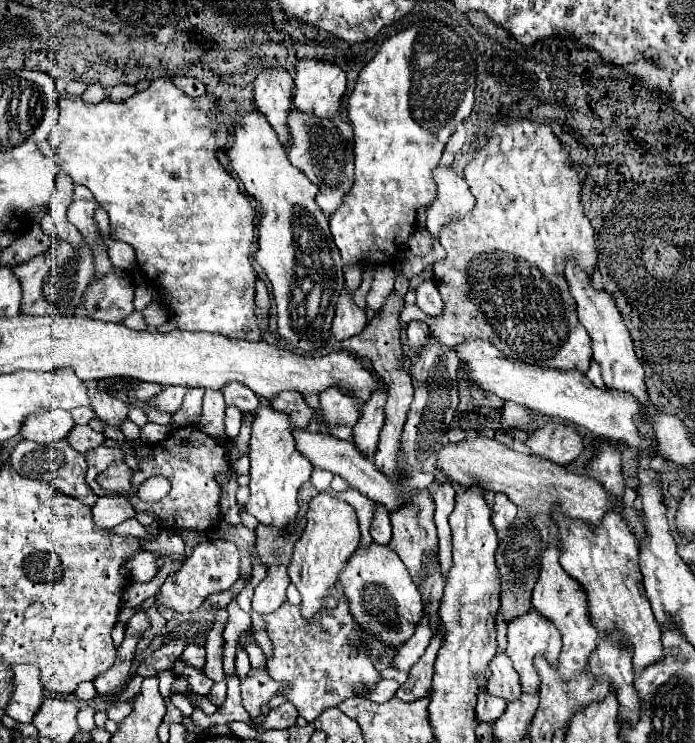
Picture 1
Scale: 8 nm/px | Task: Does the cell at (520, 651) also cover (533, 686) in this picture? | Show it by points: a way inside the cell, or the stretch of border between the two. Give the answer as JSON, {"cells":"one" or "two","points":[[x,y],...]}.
{"cells":"one","points":[[525,668]]}

